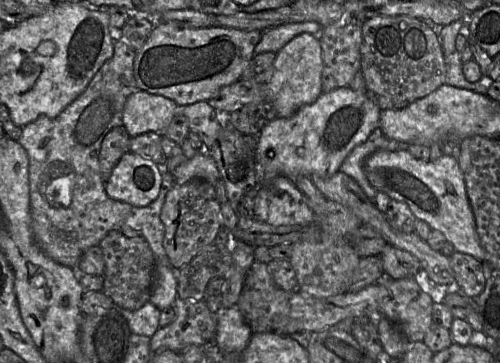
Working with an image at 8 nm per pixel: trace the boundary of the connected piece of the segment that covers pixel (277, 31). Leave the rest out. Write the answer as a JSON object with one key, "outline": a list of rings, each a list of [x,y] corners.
{"outline":[[[314,21],[271,27],[262,32],[261,39],[255,47],[254,55],[264,52],[277,53],[289,41],[301,33],[309,33],[319,39],[322,29],[323,27]]]}

